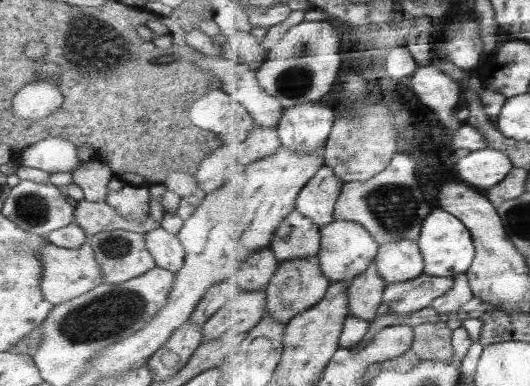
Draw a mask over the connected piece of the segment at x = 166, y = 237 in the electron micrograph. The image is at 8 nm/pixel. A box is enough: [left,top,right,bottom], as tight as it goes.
[144,226,185,272]

